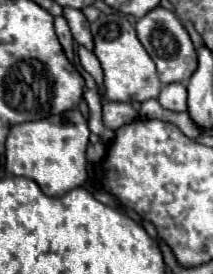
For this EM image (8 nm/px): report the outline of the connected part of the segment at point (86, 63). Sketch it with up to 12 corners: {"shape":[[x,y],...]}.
{"shape":[[79,46],[79,62],[101,88],[101,64],[93,52]]}

